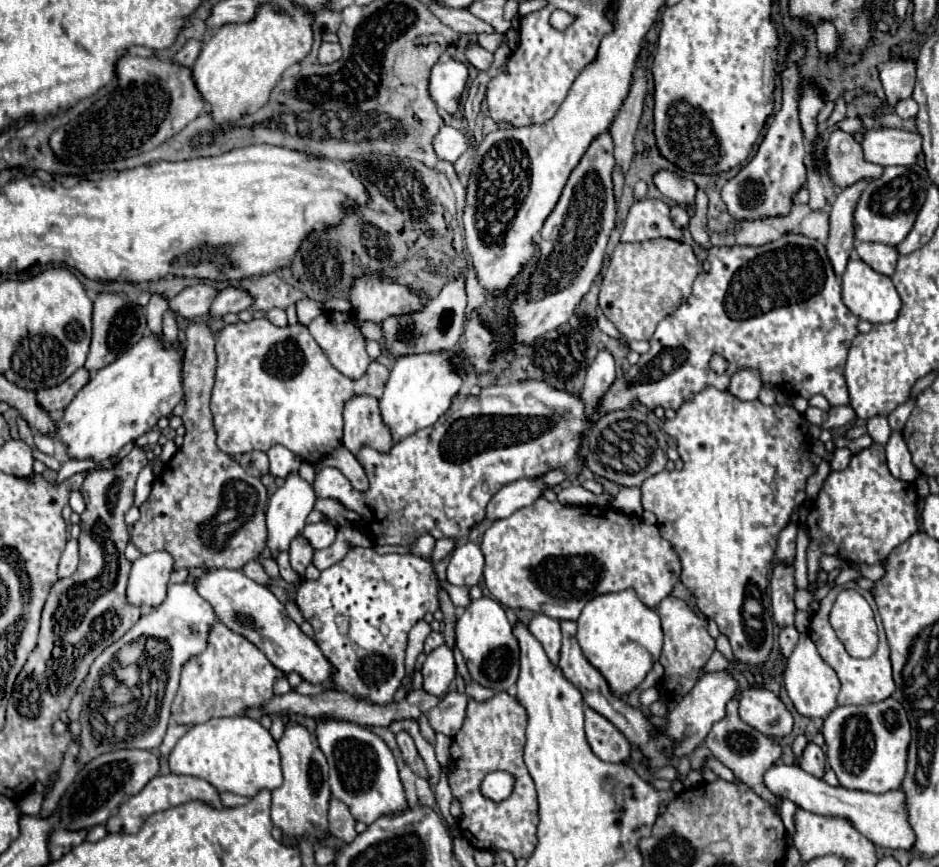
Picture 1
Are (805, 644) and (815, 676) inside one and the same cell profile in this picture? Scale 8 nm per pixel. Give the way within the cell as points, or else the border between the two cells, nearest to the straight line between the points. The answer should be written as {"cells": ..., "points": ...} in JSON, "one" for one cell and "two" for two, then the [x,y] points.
{"cells":"one","points":[[816,661]]}

